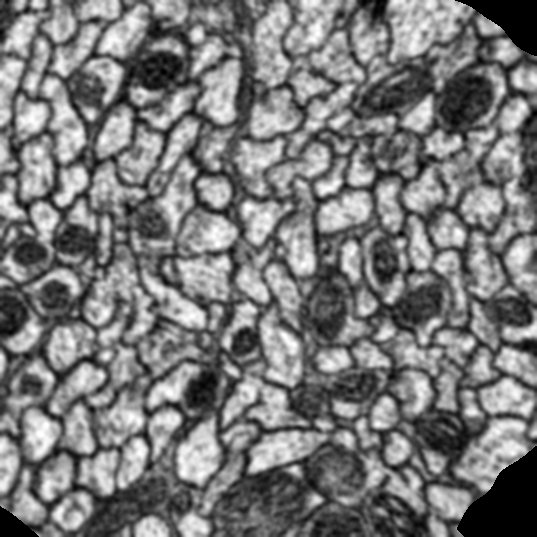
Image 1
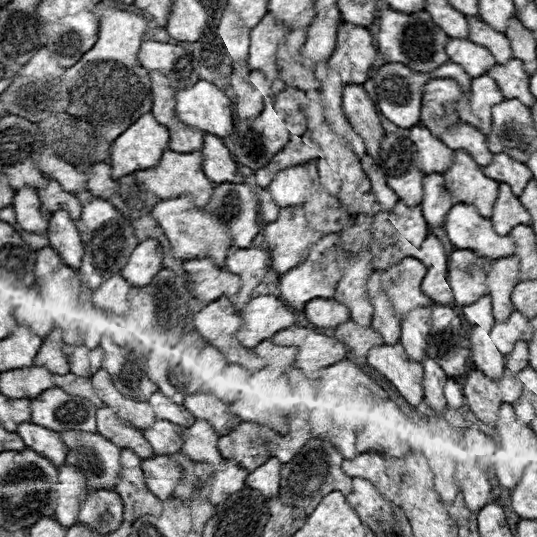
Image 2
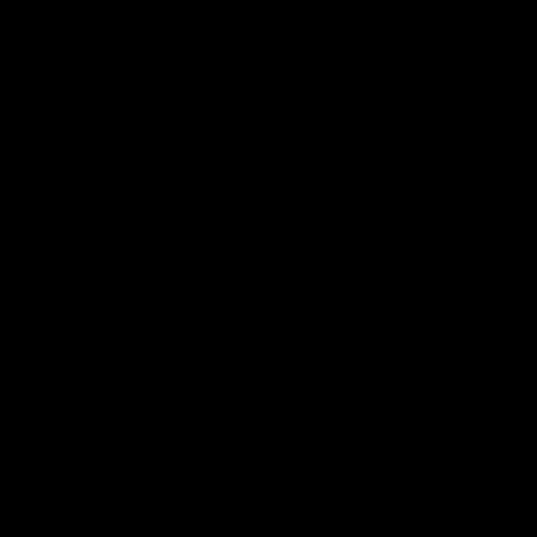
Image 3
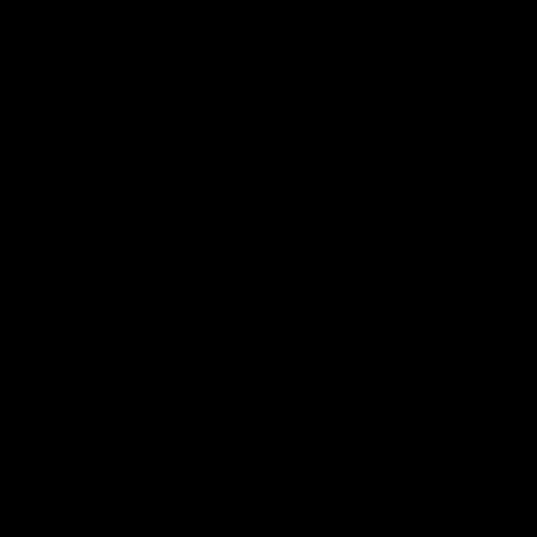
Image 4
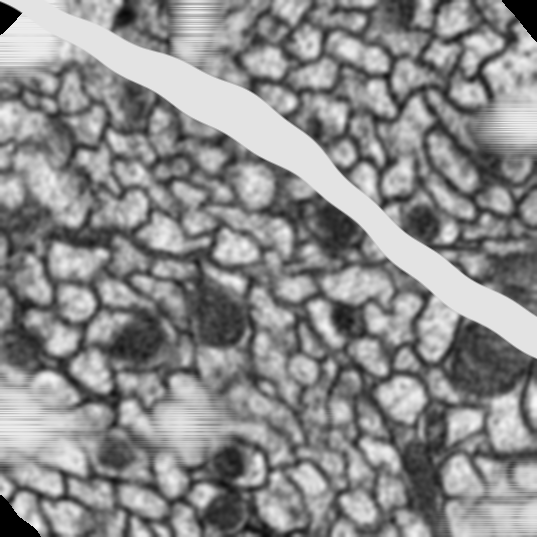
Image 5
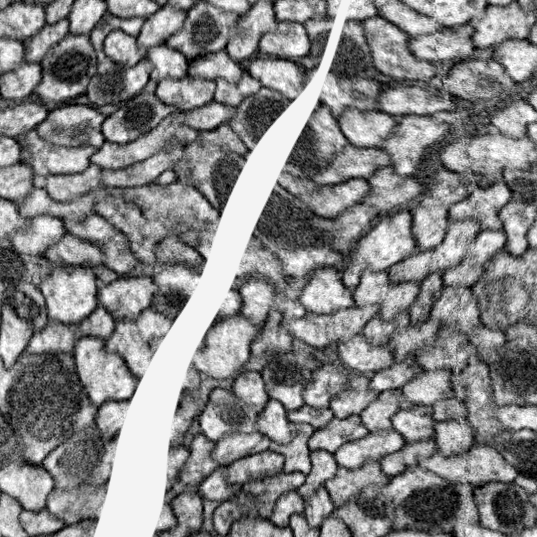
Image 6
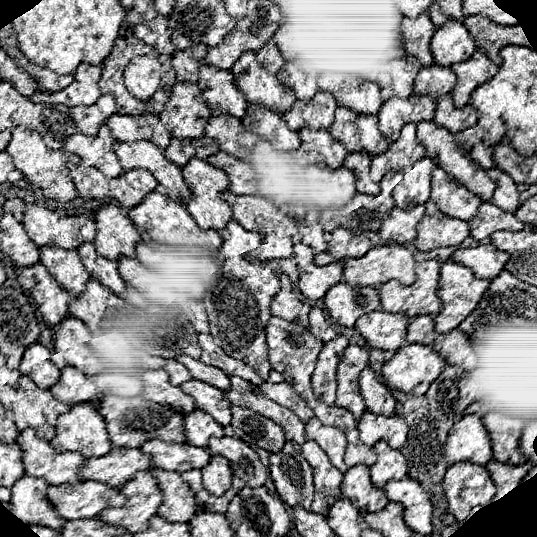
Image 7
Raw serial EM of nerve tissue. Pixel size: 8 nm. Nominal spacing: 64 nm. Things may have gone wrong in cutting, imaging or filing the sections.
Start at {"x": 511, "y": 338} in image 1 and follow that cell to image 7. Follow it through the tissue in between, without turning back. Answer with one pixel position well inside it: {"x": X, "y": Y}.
{"x": 411, "y": 36}

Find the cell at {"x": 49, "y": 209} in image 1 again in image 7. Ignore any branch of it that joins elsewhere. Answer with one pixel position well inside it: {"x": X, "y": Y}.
{"x": 201, "y": 426}

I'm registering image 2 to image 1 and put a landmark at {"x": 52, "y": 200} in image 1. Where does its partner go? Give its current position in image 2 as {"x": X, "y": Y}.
{"x": 443, "y": 174}

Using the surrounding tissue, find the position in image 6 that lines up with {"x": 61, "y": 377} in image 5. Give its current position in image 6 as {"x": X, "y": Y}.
{"x": 292, "y": 55}

